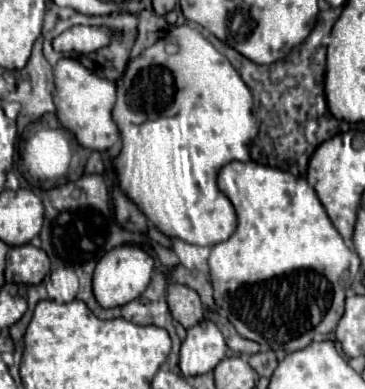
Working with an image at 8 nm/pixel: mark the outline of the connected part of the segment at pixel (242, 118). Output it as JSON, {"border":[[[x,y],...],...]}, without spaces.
{"border":[[[188,24],[172,28],[130,62],[122,86],[118,86],[112,117],[124,144],[114,160],[120,188],[146,218],[168,238],[182,238],[196,246],[214,246],[230,238],[236,230],[236,212],[218,190],[216,176],[232,160],[250,160],[250,142],[258,134],[258,120],[252,114],[252,92],[226,57]]]}

